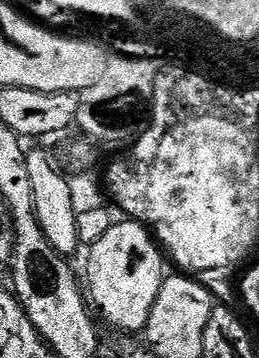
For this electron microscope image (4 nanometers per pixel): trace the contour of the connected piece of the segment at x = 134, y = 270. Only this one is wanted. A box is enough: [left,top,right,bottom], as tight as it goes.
[86,218,164,333]

